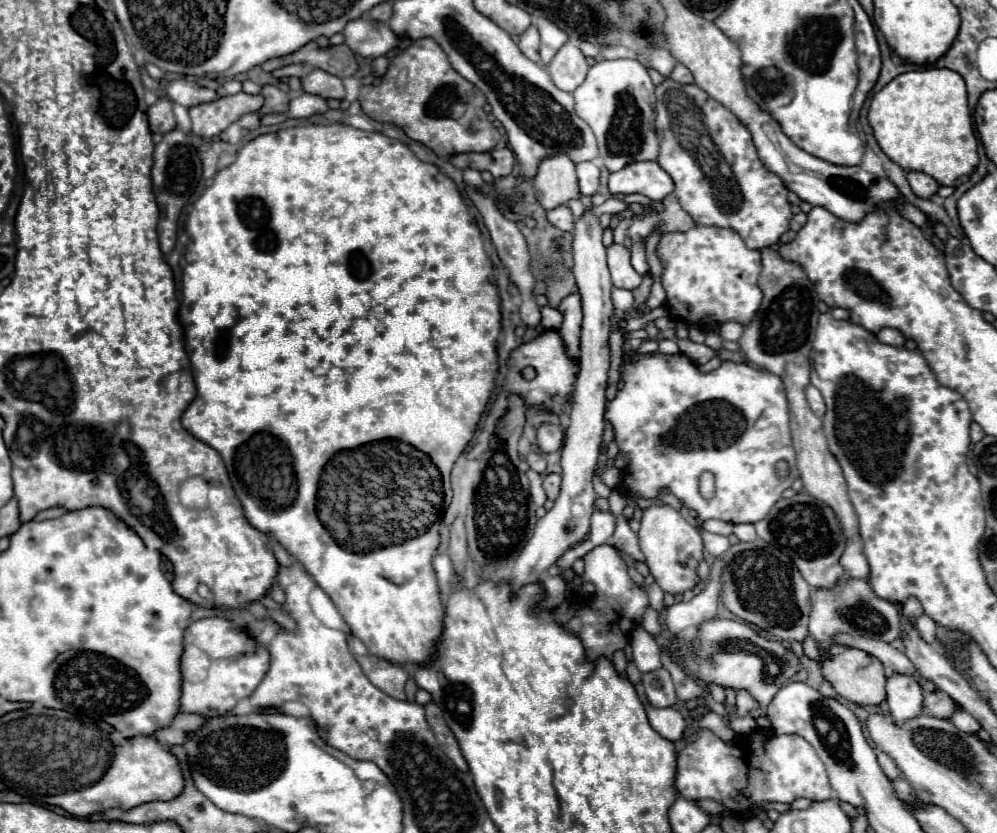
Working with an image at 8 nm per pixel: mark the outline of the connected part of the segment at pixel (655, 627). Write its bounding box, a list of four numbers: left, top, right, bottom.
[641,606,661,636]

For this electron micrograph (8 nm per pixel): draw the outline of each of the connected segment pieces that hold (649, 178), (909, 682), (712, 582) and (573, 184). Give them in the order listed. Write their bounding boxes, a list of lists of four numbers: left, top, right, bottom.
[[609,161,673,199],[887,675,923,725],[665,559,723,633],[533,153,579,211]]

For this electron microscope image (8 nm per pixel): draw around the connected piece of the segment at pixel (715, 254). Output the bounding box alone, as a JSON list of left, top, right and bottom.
[655,225,763,325]

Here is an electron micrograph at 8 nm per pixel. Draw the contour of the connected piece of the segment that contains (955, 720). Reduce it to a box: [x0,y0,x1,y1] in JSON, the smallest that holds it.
[949,707,981,733]

